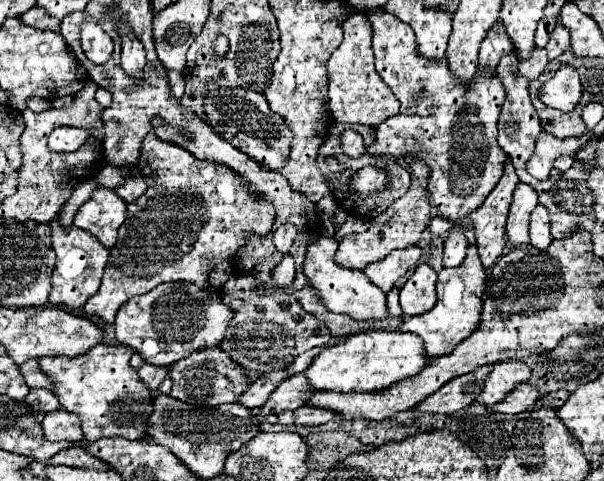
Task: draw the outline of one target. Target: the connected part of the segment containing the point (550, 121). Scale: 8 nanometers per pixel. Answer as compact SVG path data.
M536 79L536 81L530 81L528 89L530 89L530 99L540 115L540 121L542 121L542 129L554 137L572 137L572 135L582 135L586 133L586 125L582 123L582 107L588 103L584 97L580 99L580 103L576 105L574 111L556 111L556 109L550 109L546 107L540 99L538 99L538 89L542 85L542 79Z

